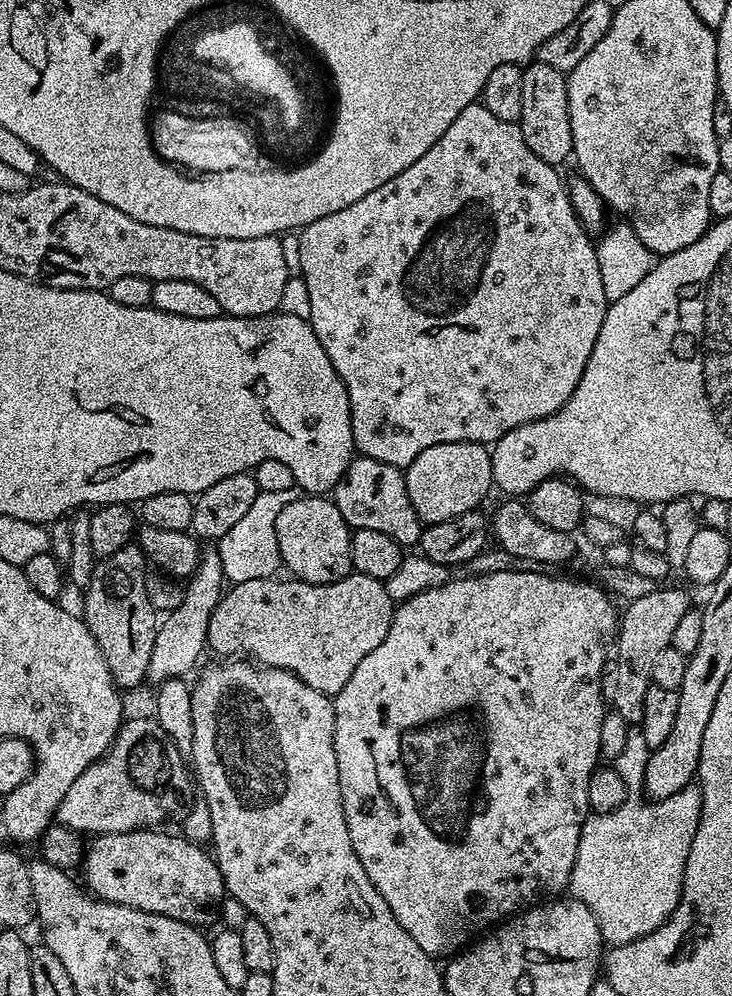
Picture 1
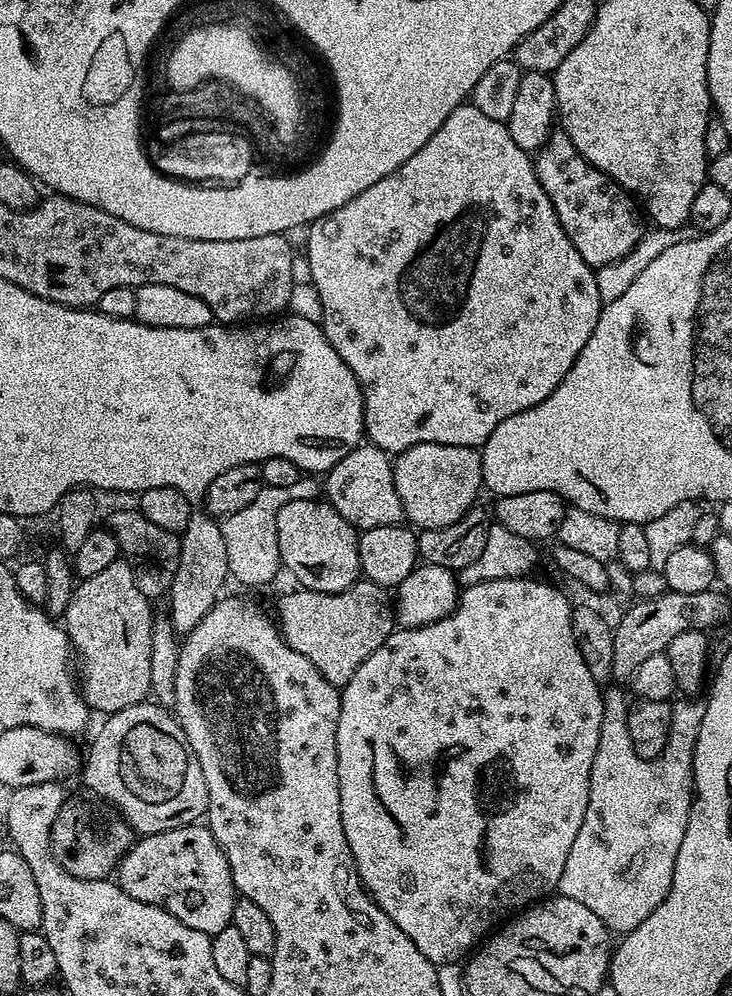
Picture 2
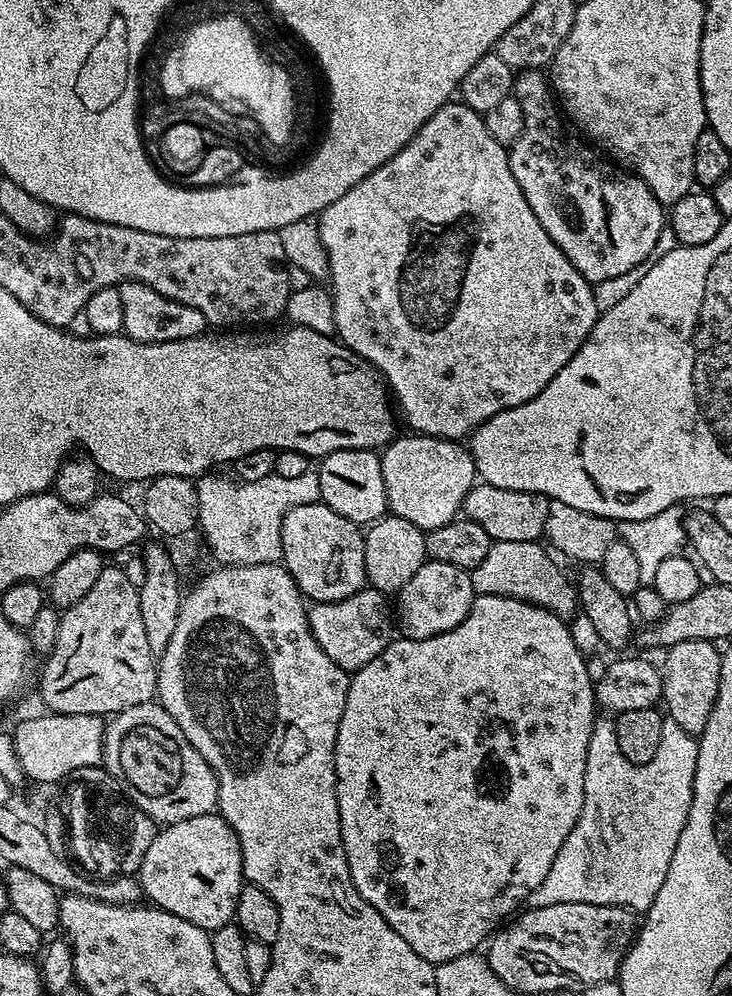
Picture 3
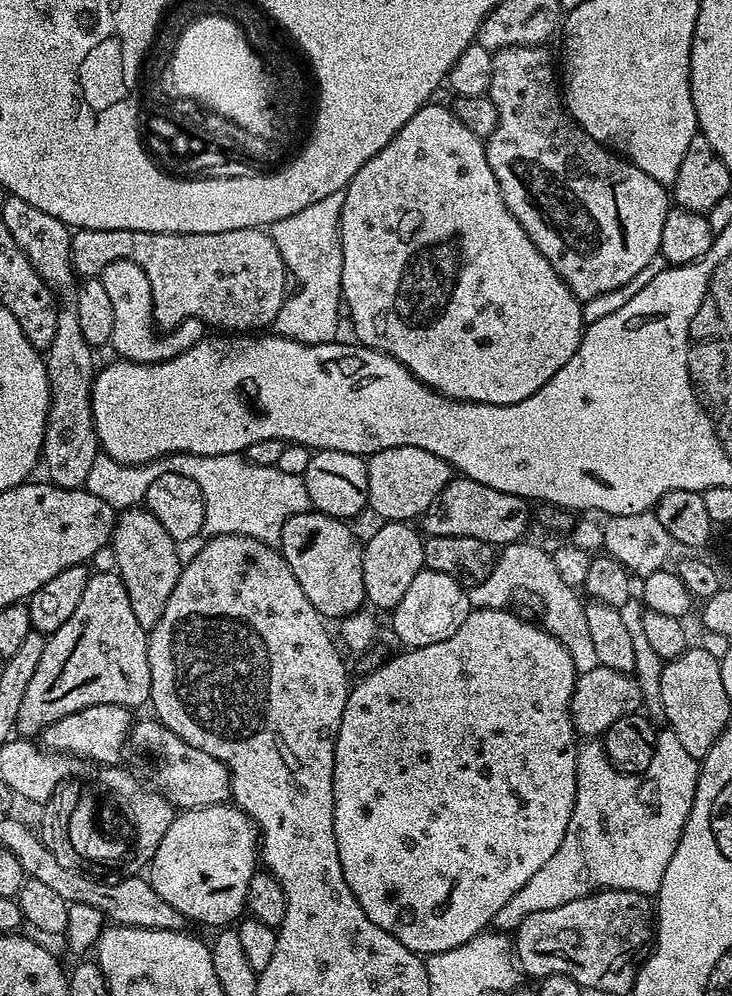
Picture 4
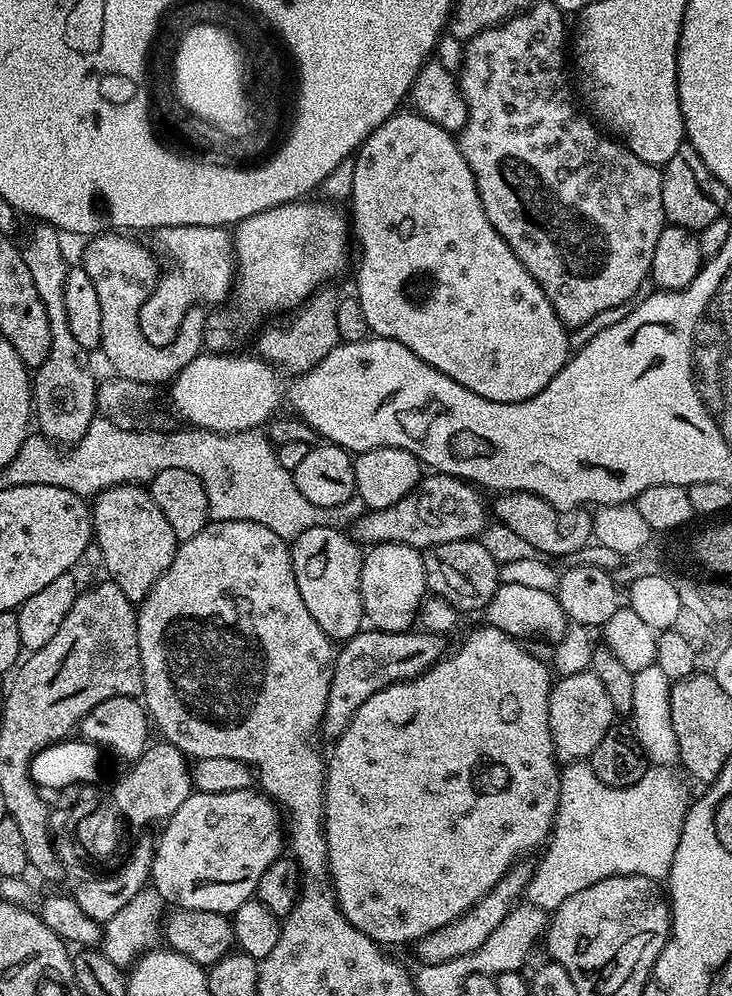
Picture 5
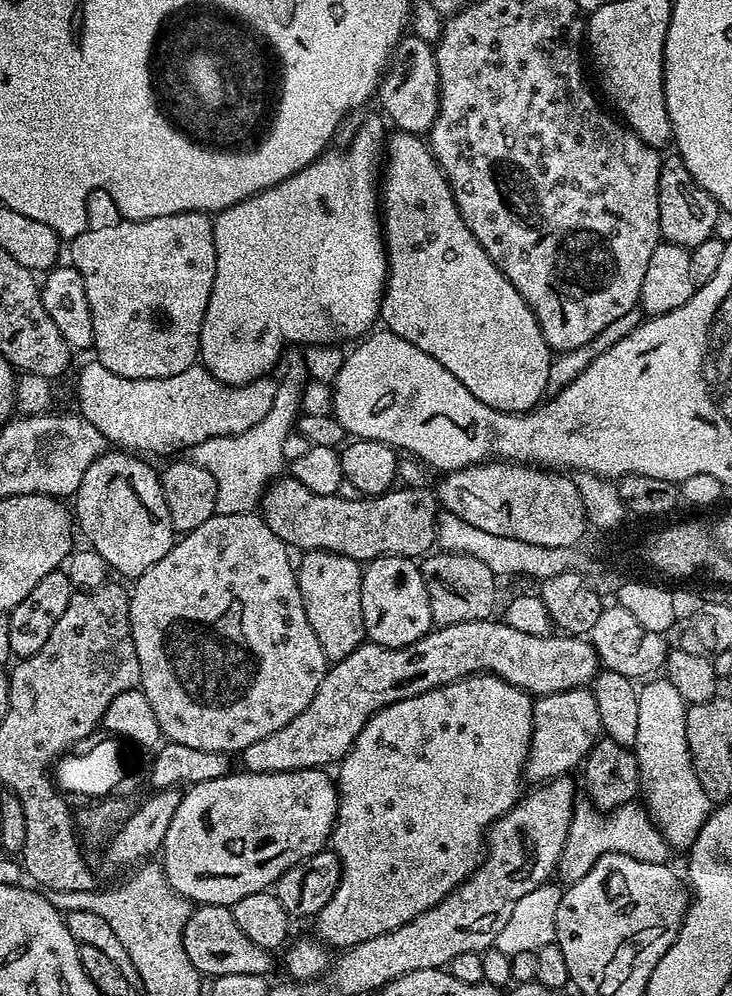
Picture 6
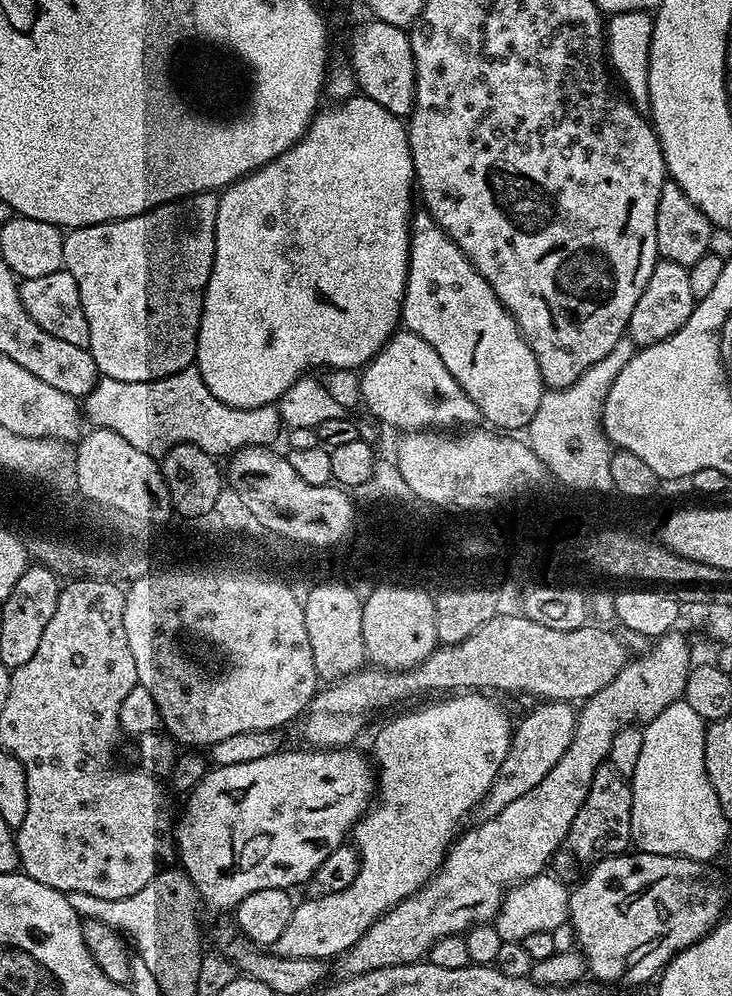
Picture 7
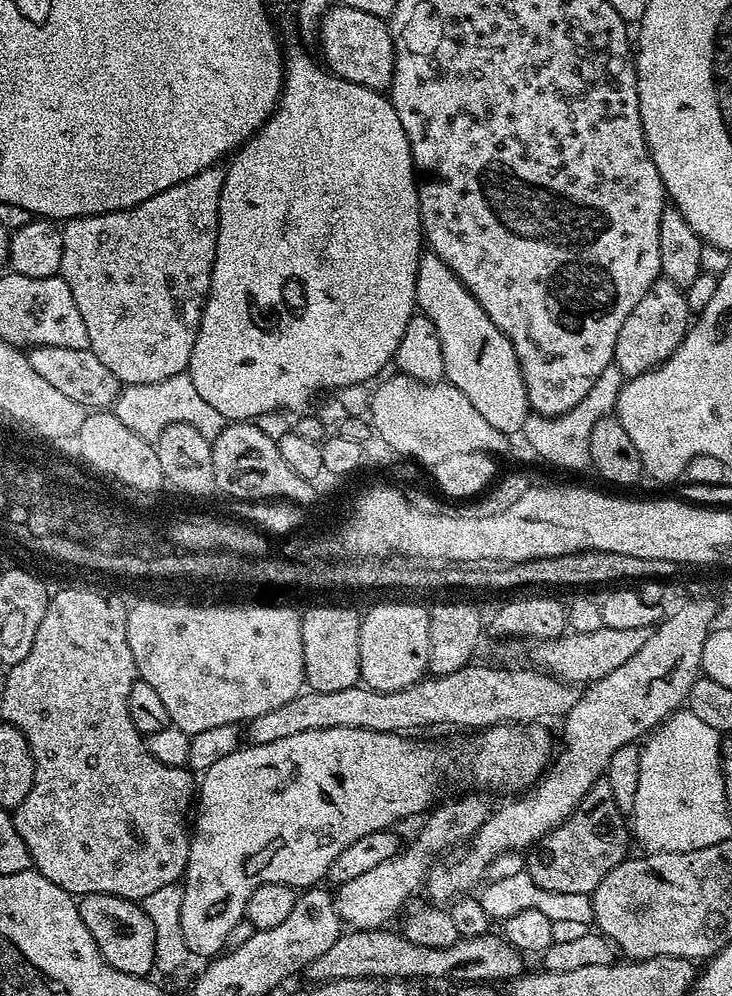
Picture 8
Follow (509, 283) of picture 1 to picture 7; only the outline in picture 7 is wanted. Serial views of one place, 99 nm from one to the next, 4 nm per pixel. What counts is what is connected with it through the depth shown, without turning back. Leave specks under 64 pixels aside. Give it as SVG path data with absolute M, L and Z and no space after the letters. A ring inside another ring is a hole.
M427 210L417 211L408 229L408 277L400 318L407 331L417 332L422 339L430 342L430 346L434 346L434 350L438 350L438 358L442 358L446 370L450 370L458 386L462 386L470 402L474 402L481 417L485 421L488 419L487 423L493 429L527 429L546 391L544 379L538 370L538 358L524 341L516 319L509 314L506 306L502 306L494 290L490 290L490 282L478 274L466 254L462 254L460 247L440 229Z

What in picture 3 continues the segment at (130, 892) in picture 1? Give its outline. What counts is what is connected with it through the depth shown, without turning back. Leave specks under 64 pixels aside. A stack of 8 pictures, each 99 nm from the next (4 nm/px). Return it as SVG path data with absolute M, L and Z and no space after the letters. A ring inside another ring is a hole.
M211 812L163 825L141 860L138 879L141 893L155 907L205 930L221 928L233 923L238 894L246 882L240 843L232 827Z

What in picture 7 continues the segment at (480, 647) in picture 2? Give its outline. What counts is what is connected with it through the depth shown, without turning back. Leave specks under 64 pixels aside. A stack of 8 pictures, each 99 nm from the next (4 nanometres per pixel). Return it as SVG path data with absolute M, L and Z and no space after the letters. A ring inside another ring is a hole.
M464 690L447 698L436 698L440 700L424 704L413 712L404 712L377 730L370 756L378 773L378 791L375 803L354 829L354 847L360 857L360 869L346 890L329 896L304 898L296 904L290 926L286 926L282 938L274 945L275 955L327 961L338 958L353 948L380 916L420 891L435 876L461 831L460 823L471 812L473 815L474 809L482 803L512 745L514 720L508 717L507 710L498 701L491 698L496 699L480 690Z

